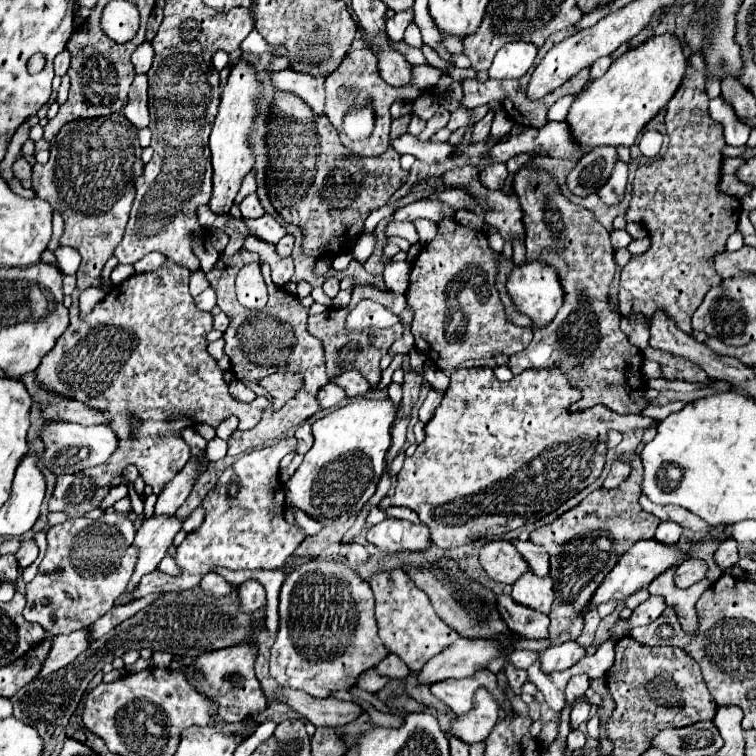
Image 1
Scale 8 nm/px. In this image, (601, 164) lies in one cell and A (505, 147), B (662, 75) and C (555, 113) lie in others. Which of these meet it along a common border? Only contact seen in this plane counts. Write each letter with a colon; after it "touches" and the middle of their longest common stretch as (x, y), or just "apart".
A: touches (583, 155)
B: touches (603, 146)
C: apart

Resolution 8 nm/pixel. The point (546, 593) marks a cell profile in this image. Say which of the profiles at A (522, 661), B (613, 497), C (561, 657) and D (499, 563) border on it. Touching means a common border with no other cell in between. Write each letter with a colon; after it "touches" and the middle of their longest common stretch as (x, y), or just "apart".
A: apart
B: touches (553, 594)
C: apart
D: touches (521, 577)

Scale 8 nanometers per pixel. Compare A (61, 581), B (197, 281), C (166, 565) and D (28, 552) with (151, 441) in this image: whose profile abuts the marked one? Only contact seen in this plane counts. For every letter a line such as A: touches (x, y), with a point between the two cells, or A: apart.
A: touches (76, 517)
B: touches (189, 286)
C: apart
D: apart

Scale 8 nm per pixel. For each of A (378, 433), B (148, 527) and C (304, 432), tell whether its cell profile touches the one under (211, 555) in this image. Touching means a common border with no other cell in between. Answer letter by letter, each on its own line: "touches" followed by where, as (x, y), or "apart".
A: touches (284, 495)
B: touches (141, 580)
C: touches (296, 442)

